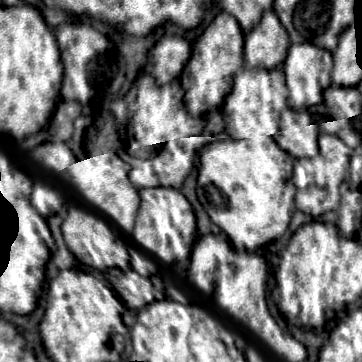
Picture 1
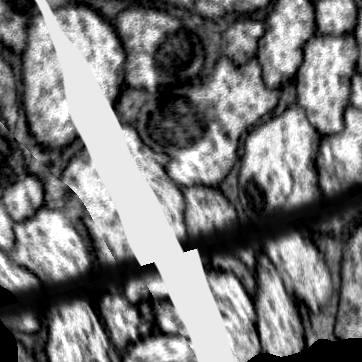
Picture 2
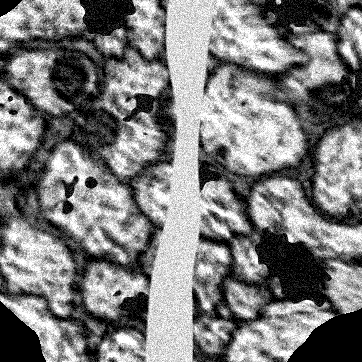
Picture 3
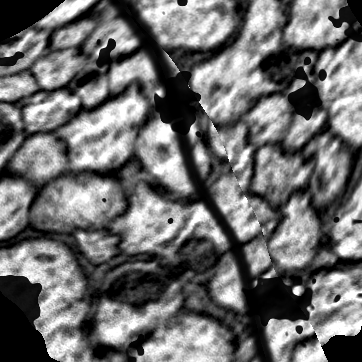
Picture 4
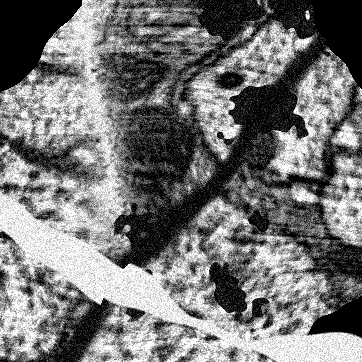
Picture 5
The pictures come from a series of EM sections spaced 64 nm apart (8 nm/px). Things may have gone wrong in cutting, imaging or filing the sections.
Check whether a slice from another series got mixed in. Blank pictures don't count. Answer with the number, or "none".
5

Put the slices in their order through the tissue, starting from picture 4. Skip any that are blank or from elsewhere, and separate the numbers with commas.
4, 3, 2, 1

